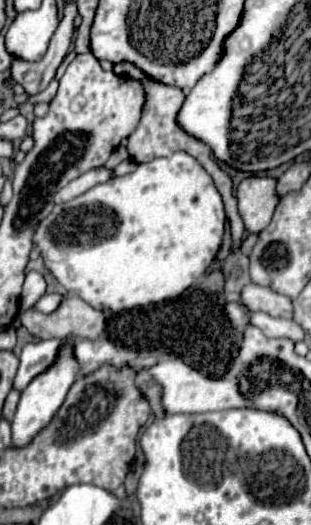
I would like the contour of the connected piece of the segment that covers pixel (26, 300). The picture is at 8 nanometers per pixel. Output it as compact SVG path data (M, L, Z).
M28 271L26 279L24 279L24 287L22 287L22 295L20 295L20 311L32 309L34 303L44 295L46 291L46 281L38 271Z

